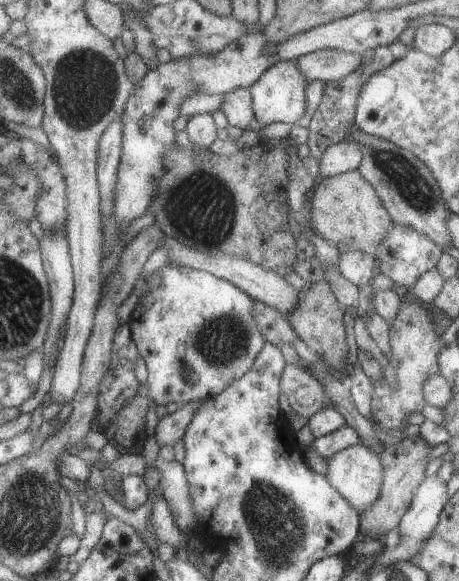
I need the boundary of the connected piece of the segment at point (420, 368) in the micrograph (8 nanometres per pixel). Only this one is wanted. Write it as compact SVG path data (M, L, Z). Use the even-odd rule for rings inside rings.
M401 300L396 317L389 325L390 354L386 357L396 374L397 387L396 390L391 390L385 380L372 381L374 389L370 400L373 421L383 430L399 431L403 418L411 412L420 412L426 404L422 395L422 384L429 375L438 373L437 353L441 346L440 336L433 331L429 314L429 306L417 301L407 304Z

